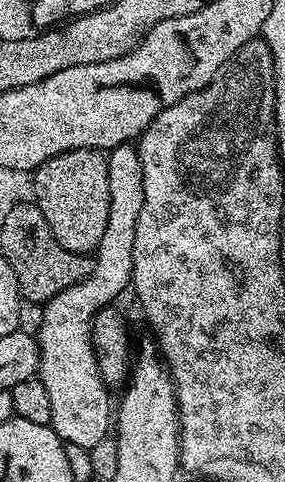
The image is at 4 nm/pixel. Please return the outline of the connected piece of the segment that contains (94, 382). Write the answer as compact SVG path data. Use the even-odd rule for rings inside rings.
M133 143L121 144L109 149L108 198L110 213L104 238L100 238L92 274L80 282L65 288L41 309L42 321L36 327L40 362L37 379L44 382L52 405L49 425L63 444L96 446L112 432L111 389L100 378L100 366L92 346L92 322L102 308L111 307L122 291L131 287L134 278L132 250L136 246L136 218L140 218L140 206L144 206L144 178L140 170L140 154Z

